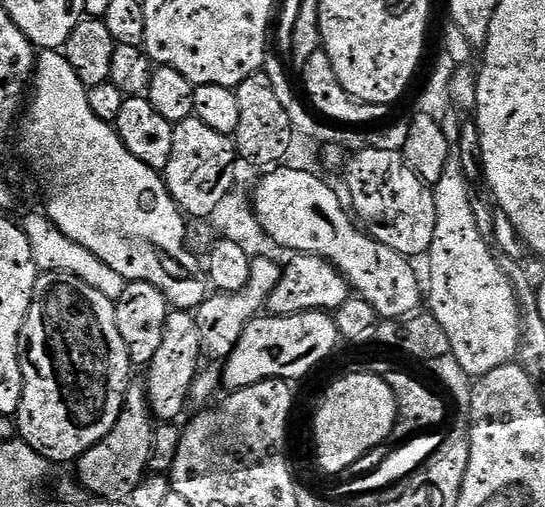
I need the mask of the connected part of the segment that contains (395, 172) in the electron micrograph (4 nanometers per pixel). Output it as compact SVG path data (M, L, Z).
M361 149L349 161L349 170L345 173L345 185L349 188L348 200L353 200L352 208L357 208L356 216L369 236L379 243L391 247L391 251L399 251L399 255L410 259L424 258L435 239L437 212L433 189L412 167L405 162L404 152L393 149Z

